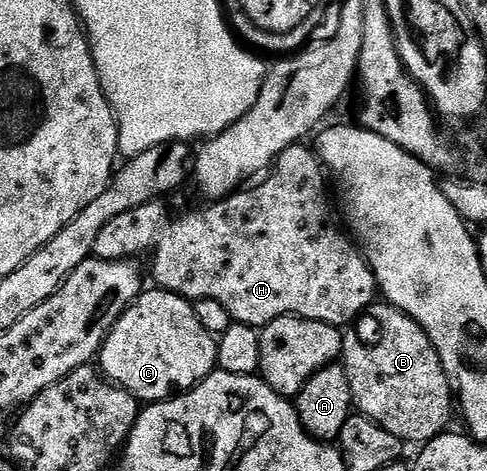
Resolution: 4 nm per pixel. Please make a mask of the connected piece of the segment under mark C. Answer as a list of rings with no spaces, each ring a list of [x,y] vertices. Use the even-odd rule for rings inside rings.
[[[147,288],[113,324],[99,349],[97,366],[104,378],[122,386],[140,403],[163,402],[214,374],[218,347],[216,335],[201,328],[188,299],[168,290]]]

